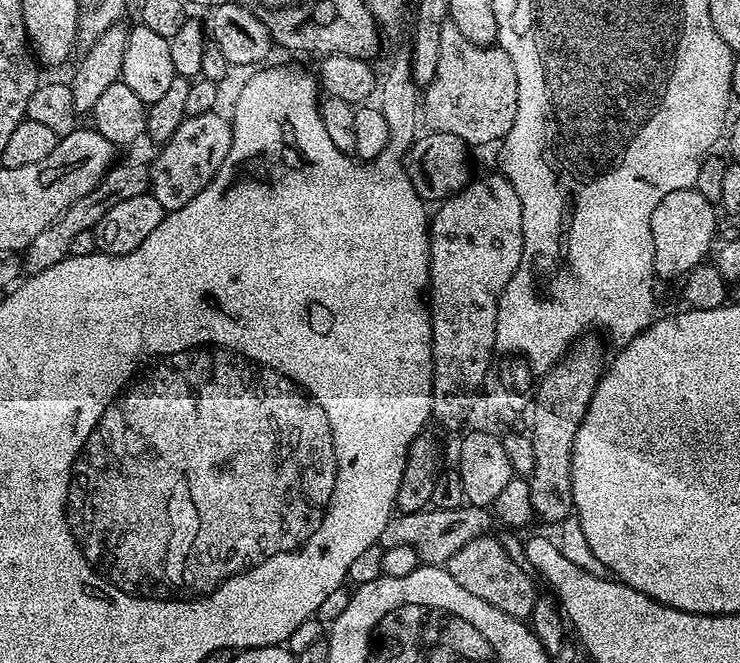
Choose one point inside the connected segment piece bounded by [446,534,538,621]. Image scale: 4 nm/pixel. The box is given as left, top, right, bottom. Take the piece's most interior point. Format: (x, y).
(483, 566)

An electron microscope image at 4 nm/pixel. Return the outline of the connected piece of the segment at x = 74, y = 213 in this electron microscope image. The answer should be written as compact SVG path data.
M129 162L113 163L112 167L105 172L104 177L90 190L90 194L78 198L78 202L70 202L62 214L38 238L29 242L27 248L22 252L22 268L25 273L31 274L50 270L50 266L58 266L70 254L70 242L74 242L74 237L78 234L86 234L93 231L98 222L102 222L102 217L111 210L112 207L118 206L118 202L126 202L130 198L138 198L145 195L150 188L150 172L147 167L134 165Z

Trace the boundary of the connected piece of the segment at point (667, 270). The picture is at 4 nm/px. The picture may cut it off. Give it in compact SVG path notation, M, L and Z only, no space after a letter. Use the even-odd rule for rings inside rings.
M695 188L686 190L674 190L674 194L666 194L658 206L654 206L654 214L650 218L650 234L654 238L654 266L656 267L655 275L664 280L683 278L689 272L709 259L713 251L714 243L712 239L716 236L716 212L713 201L702 198L702 194Z

